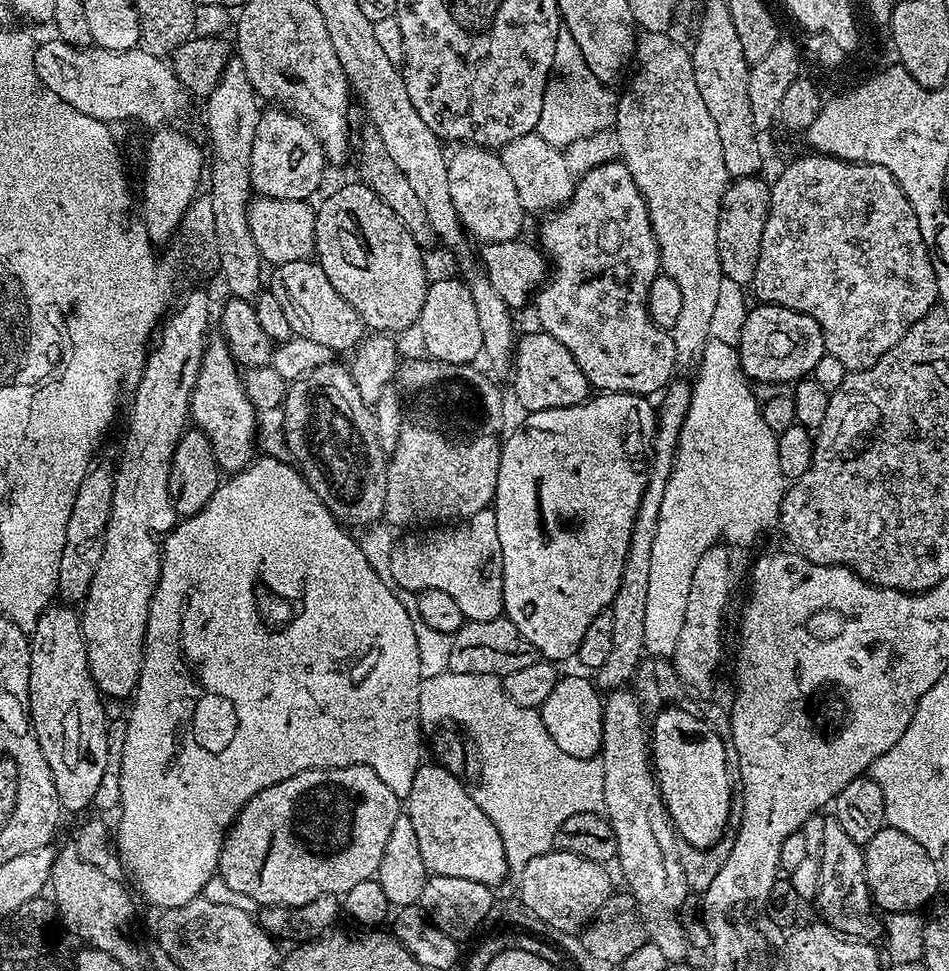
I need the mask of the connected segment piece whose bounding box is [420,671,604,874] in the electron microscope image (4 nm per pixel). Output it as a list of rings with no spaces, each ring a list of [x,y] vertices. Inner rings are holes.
[[[445,671],[444,684],[436,684],[433,688],[425,687],[420,694],[420,723],[428,726],[428,724],[440,724],[443,720],[453,720],[465,733],[472,732],[472,740],[476,743],[476,752],[480,755],[480,789],[474,792],[474,797],[484,812],[486,818],[497,827],[498,834],[501,835],[502,844],[505,847],[505,857],[508,859],[508,867],[513,873],[520,873],[526,866],[526,862],[530,862],[530,858],[538,858],[538,854],[546,854],[553,851],[556,843],[556,835],[562,826],[562,822],[566,822],[566,818],[570,818],[574,814],[582,814],[583,812],[599,813],[604,806],[604,766],[599,759],[593,758],[570,758],[570,754],[566,754],[566,750],[558,750],[558,746],[554,742],[554,738],[550,738],[550,734],[546,734],[546,726],[542,726],[542,718],[539,711],[535,708],[527,708],[526,706],[518,706],[518,702],[514,702],[514,698],[510,698],[510,694],[506,694],[503,679],[499,676],[491,676],[490,674],[454,674]]]

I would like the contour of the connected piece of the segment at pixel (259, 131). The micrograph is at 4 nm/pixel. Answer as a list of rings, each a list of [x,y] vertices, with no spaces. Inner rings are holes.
[[[279,106],[261,111],[254,130],[254,150],[250,150],[250,182],[257,197],[308,200],[319,190],[324,168],[324,151],[307,122]]]

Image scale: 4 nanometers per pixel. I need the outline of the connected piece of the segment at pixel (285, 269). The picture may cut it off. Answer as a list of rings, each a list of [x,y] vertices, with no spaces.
[[[309,258],[298,262],[277,264],[271,269],[272,277],[267,277],[267,291],[278,298],[286,319],[290,322],[293,336],[310,338],[310,342],[319,342],[322,346],[330,346],[334,354],[351,353],[356,345],[364,339],[366,329],[358,310],[334,290],[330,278],[326,278],[326,270],[315,259]]]

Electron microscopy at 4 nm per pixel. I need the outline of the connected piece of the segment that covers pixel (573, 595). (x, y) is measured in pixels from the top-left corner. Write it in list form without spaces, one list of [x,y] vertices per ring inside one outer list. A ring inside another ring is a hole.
[[[600,392],[584,401],[583,404],[551,408],[527,413],[524,421],[513,430],[500,445],[500,465],[498,466],[498,482],[494,497],[494,511],[498,522],[498,542],[502,542],[502,574],[504,575],[504,611],[503,615],[522,630],[526,642],[534,646],[537,653],[549,662],[572,660],[580,649],[580,643],[586,634],[590,622],[598,618],[598,614],[611,605],[614,594],[618,590],[618,582],[622,578],[622,566],[626,560],[626,550],[630,542],[630,534],[634,526],[634,518],[638,514],[640,499],[644,493],[645,477],[632,465],[628,452],[624,449],[624,431],[628,428],[628,420],[655,421],[657,409],[653,401],[646,396],[635,396],[629,392]]]

